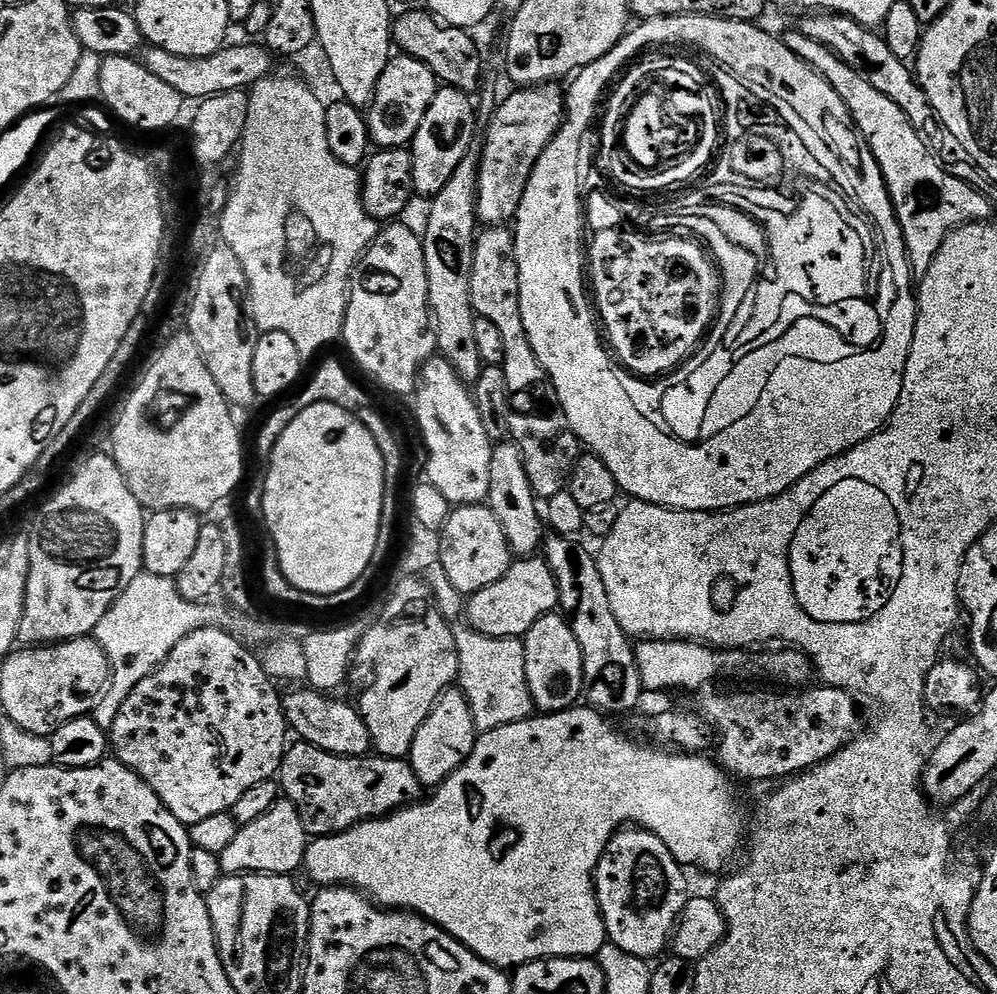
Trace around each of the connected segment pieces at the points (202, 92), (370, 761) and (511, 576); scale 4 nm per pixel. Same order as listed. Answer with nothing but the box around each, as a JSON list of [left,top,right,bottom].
[[142,43,273,100],[278,742,422,837],[466,555,559,638]]

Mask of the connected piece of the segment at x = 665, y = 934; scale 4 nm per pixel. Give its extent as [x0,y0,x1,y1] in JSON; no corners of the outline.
[596,827,690,961]

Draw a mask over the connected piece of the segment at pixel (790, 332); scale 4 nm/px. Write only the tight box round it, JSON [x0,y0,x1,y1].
[514,14,917,512]

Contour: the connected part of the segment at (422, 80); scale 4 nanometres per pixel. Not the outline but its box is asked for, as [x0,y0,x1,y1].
[366,54,438,149]

